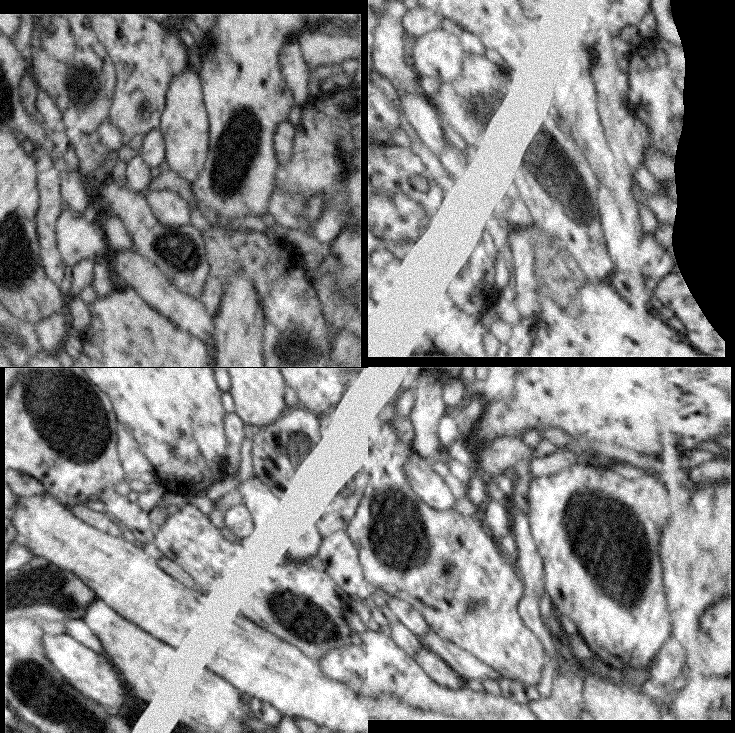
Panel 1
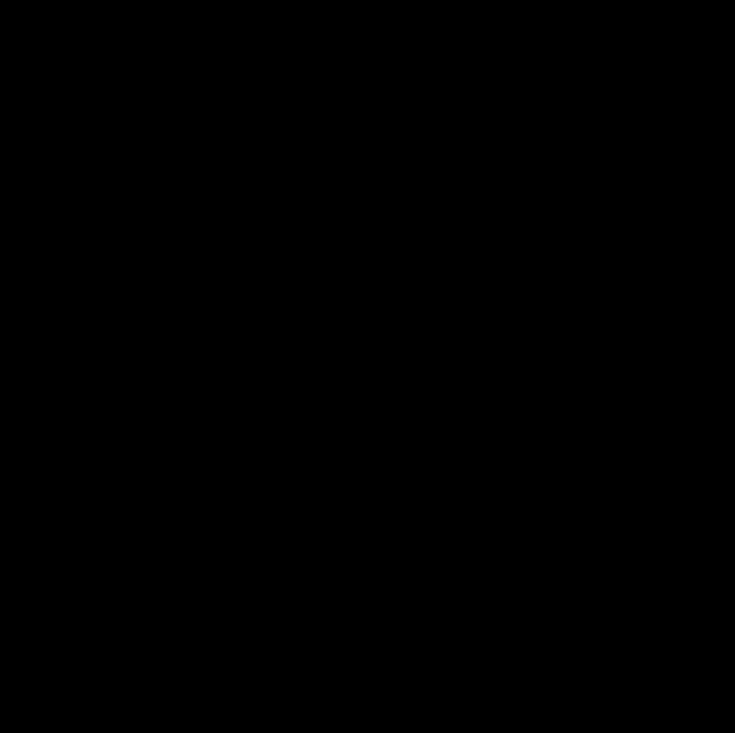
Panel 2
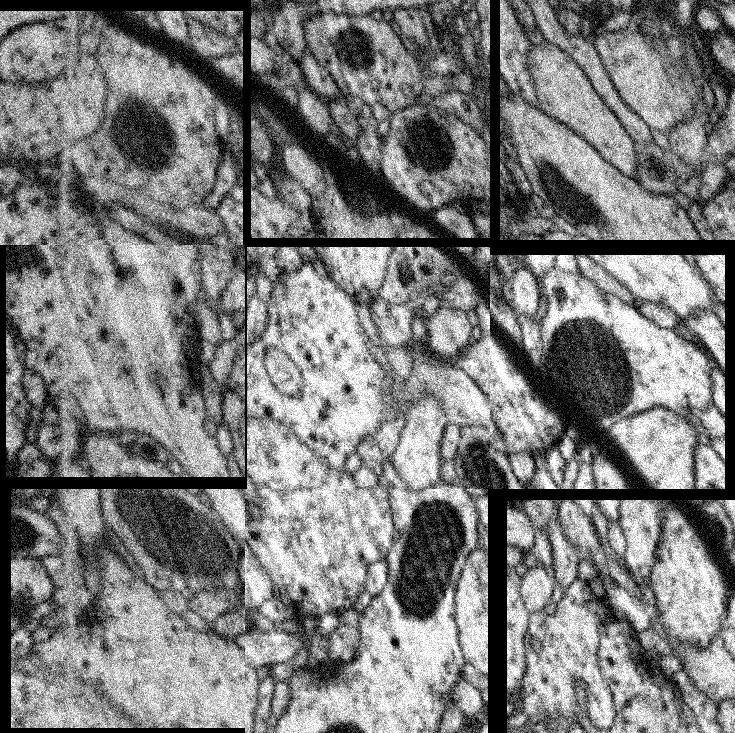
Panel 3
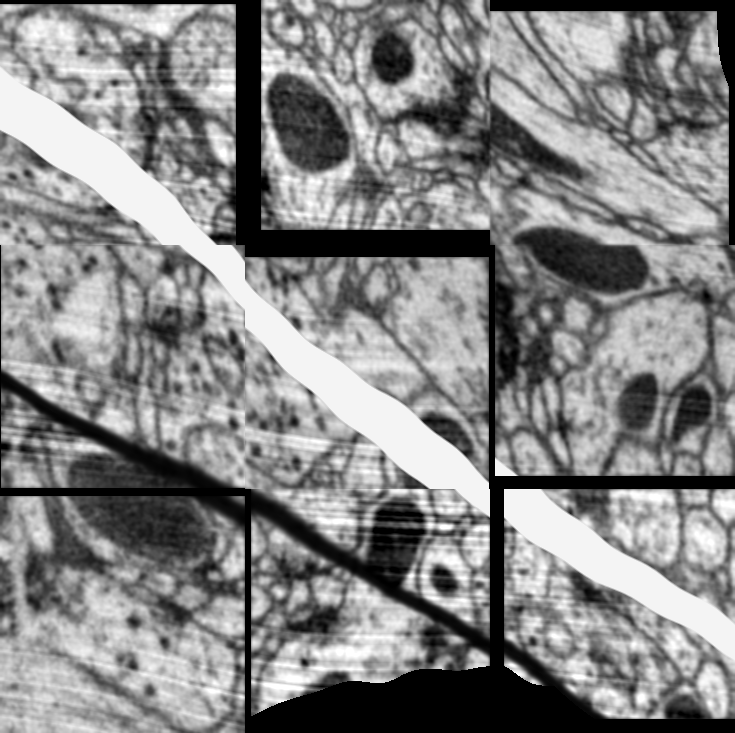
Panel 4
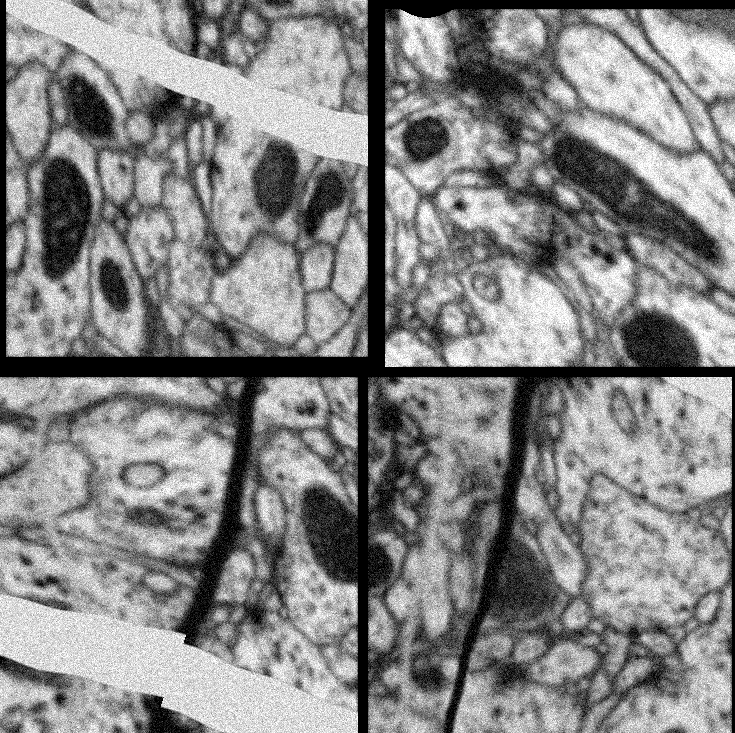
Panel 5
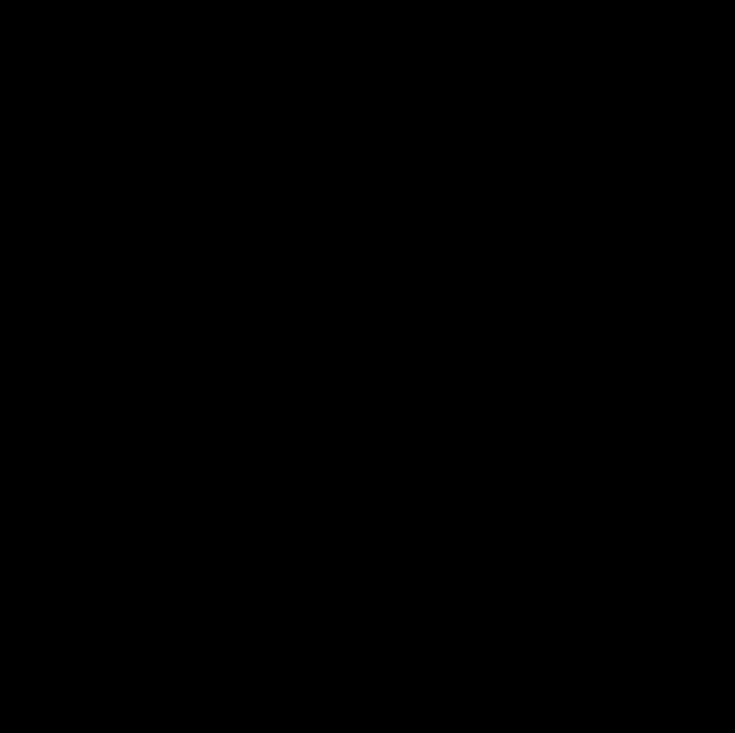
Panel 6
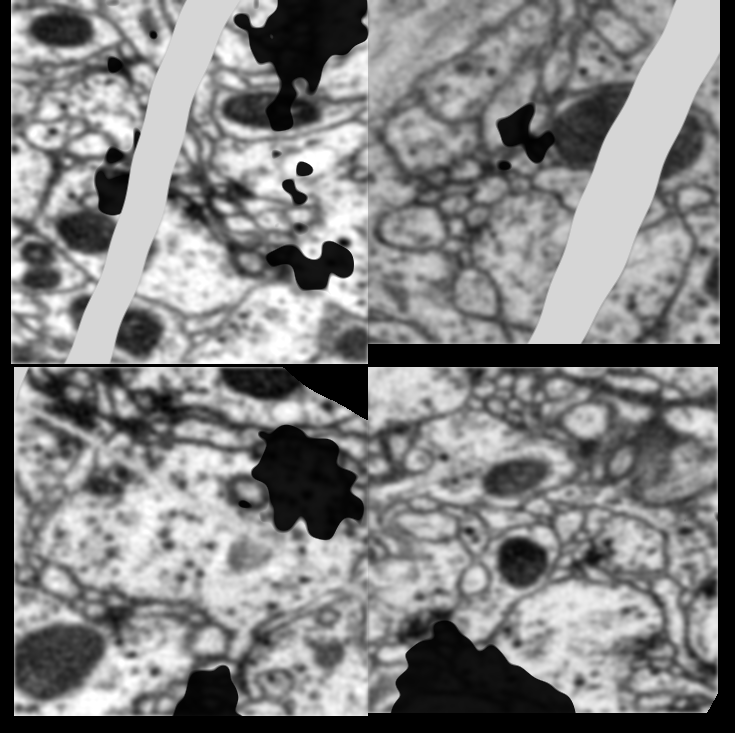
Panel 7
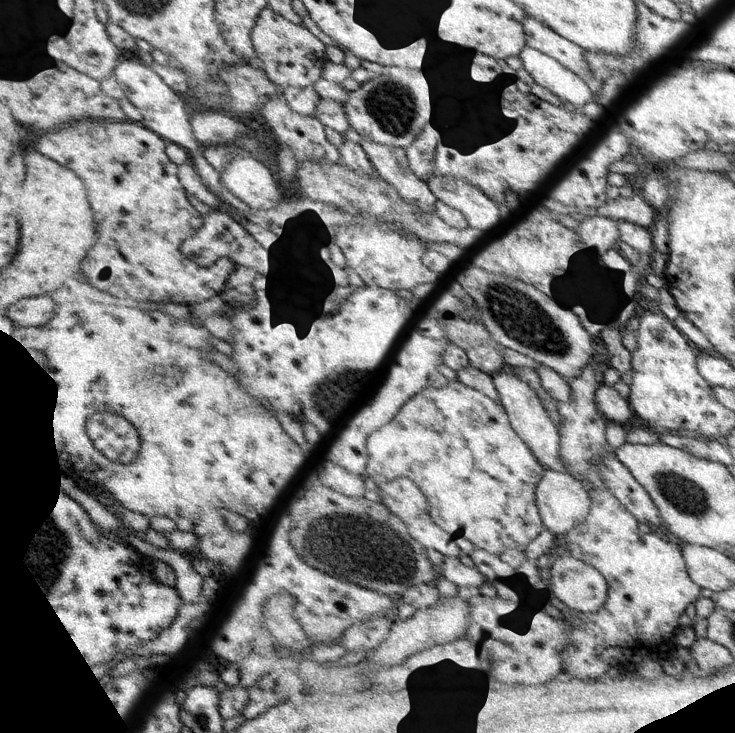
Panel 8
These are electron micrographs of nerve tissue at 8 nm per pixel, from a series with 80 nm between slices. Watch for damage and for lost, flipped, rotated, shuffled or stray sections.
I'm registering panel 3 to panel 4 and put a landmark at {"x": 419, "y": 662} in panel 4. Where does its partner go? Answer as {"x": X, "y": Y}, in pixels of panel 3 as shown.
{"x": 433, "y": 731}

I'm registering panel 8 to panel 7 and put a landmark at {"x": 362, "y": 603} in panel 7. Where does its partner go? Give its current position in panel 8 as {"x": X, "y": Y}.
{"x": 77, "y": 276}

